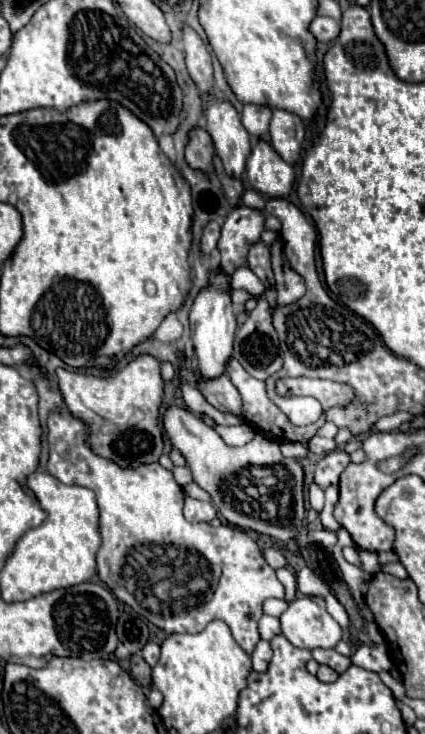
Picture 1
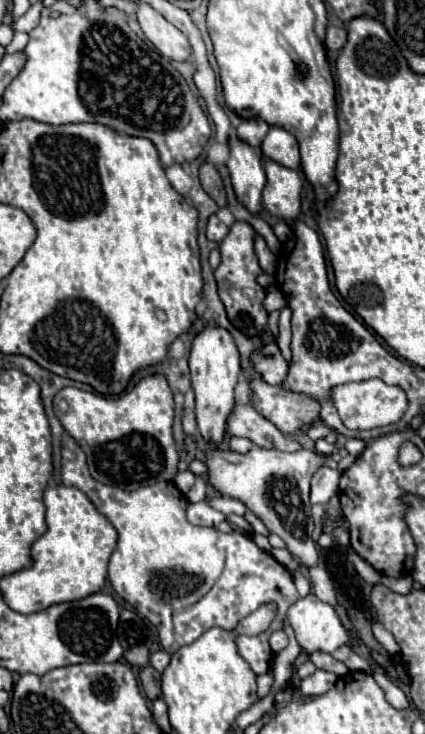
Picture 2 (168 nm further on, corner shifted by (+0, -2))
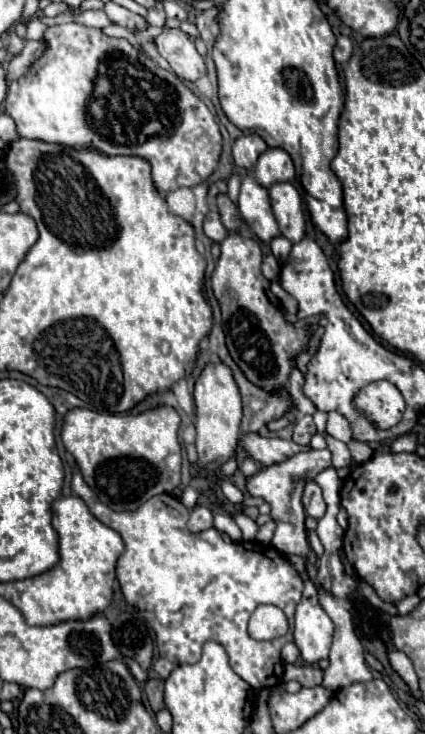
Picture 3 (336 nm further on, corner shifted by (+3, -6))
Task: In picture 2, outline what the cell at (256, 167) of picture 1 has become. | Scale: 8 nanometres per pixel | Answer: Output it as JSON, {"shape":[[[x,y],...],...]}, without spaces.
{"shape":[[[272,160],[264,162],[264,170],[268,176],[268,184],[264,188],[264,208],[292,228],[296,216],[300,214],[302,180],[296,170],[284,168]]]}

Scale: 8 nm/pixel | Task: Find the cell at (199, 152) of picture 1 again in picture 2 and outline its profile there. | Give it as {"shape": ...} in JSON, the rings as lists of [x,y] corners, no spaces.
{"shape":[[[206,162],[202,168],[200,168],[200,182],[202,182],[202,188],[214,198],[214,202],[220,206],[220,208],[226,208],[226,192],[224,192],[224,184],[220,180],[220,174],[216,172],[216,168]]]}

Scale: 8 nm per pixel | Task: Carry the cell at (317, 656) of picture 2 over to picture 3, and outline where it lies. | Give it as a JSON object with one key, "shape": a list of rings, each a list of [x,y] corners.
{"shape":[[[285,664],[285,674],[283,680],[297,680],[301,682],[301,686],[317,686],[323,682],[323,672],[319,666],[293,666],[293,664]]]}

